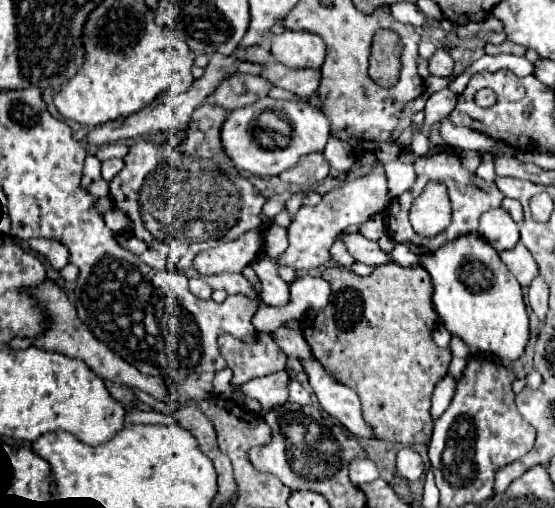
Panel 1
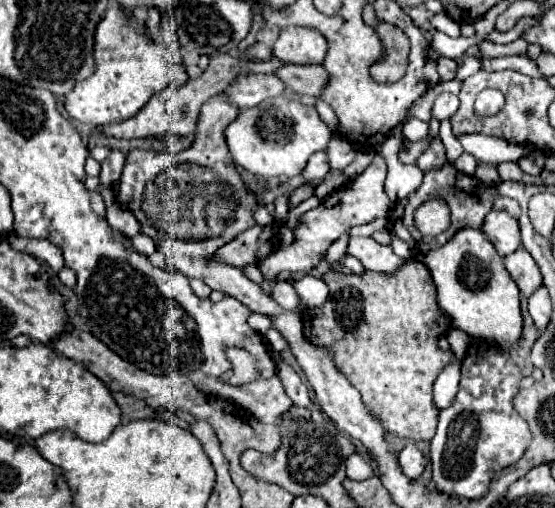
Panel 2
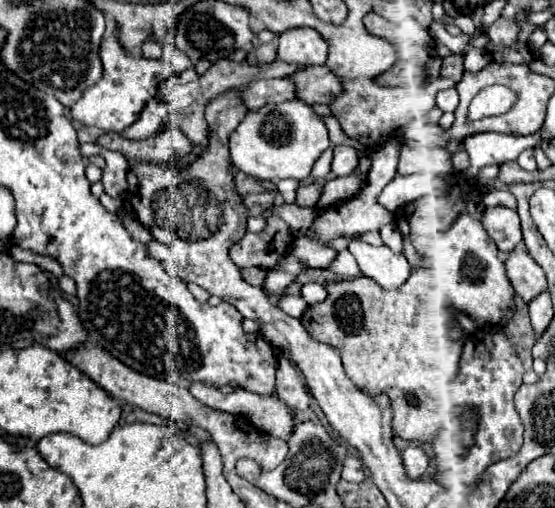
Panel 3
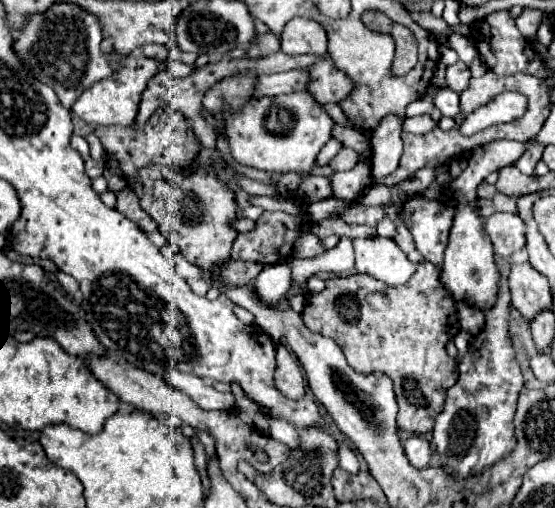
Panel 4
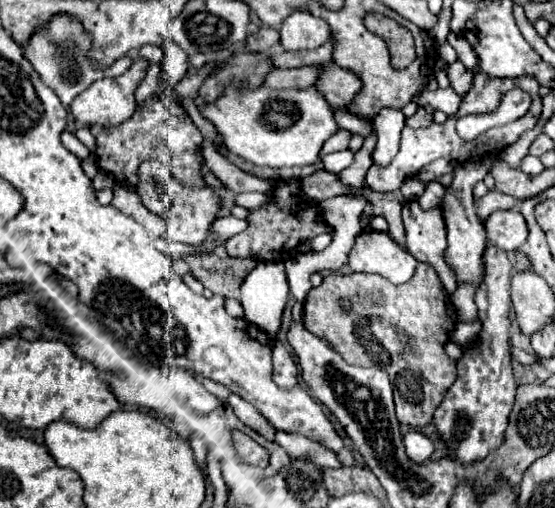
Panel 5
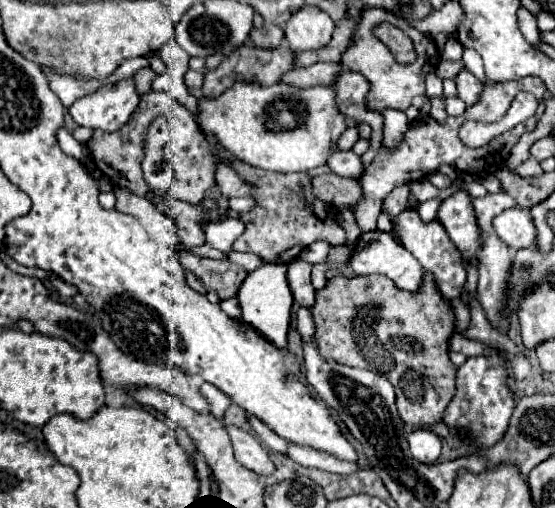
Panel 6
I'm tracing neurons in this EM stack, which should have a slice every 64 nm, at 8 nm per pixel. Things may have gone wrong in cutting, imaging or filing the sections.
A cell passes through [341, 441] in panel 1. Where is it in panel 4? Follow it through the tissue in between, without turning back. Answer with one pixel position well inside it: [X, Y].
[306, 478]

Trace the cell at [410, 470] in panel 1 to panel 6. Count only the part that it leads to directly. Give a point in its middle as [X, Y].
[425, 446]

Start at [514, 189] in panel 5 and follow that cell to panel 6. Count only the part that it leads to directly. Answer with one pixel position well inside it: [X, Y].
[528, 191]

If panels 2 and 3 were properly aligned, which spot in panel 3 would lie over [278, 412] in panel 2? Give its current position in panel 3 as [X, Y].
[278, 417]

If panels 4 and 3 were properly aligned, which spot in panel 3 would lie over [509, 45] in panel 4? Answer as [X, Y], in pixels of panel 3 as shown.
[509, 40]

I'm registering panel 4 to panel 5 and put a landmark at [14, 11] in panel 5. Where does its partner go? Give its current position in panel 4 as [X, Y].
[17, 13]

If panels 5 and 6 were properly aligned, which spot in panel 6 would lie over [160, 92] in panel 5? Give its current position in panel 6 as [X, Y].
[163, 94]

